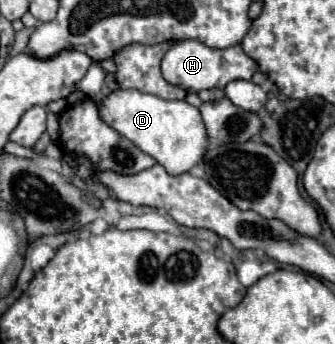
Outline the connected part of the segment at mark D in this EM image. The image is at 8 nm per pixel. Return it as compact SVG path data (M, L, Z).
M117 88L101 100L99 106L101 118L113 126L121 136L139 146L145 154L153 156L169 174L183 174L197 166L207 150L205 124L195 106L185 100L163 100L153 94L139 90L121 90Z

